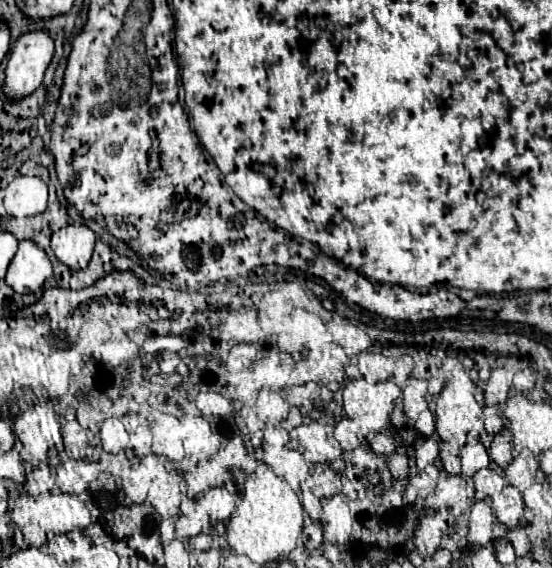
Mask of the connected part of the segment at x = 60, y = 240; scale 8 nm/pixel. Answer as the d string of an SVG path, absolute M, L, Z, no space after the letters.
M67 225L51 235L51 249L57 259L73 271L87 267L95 243L97 235L87 225Z

